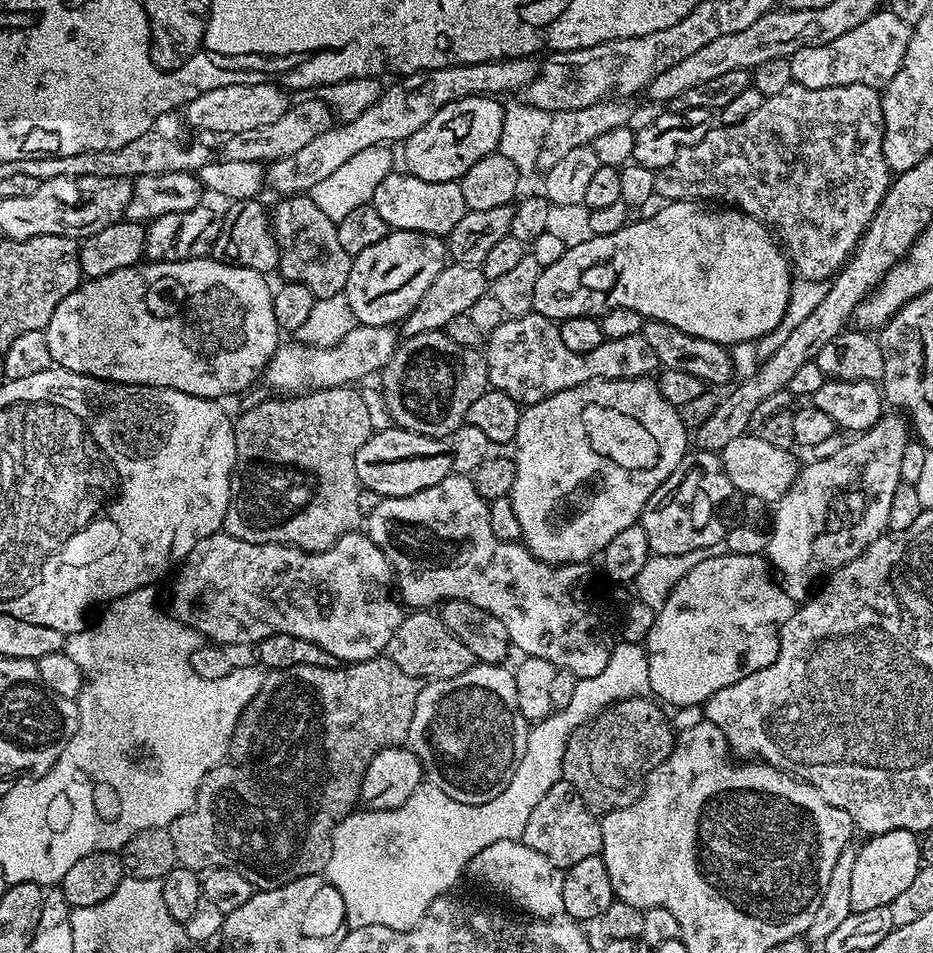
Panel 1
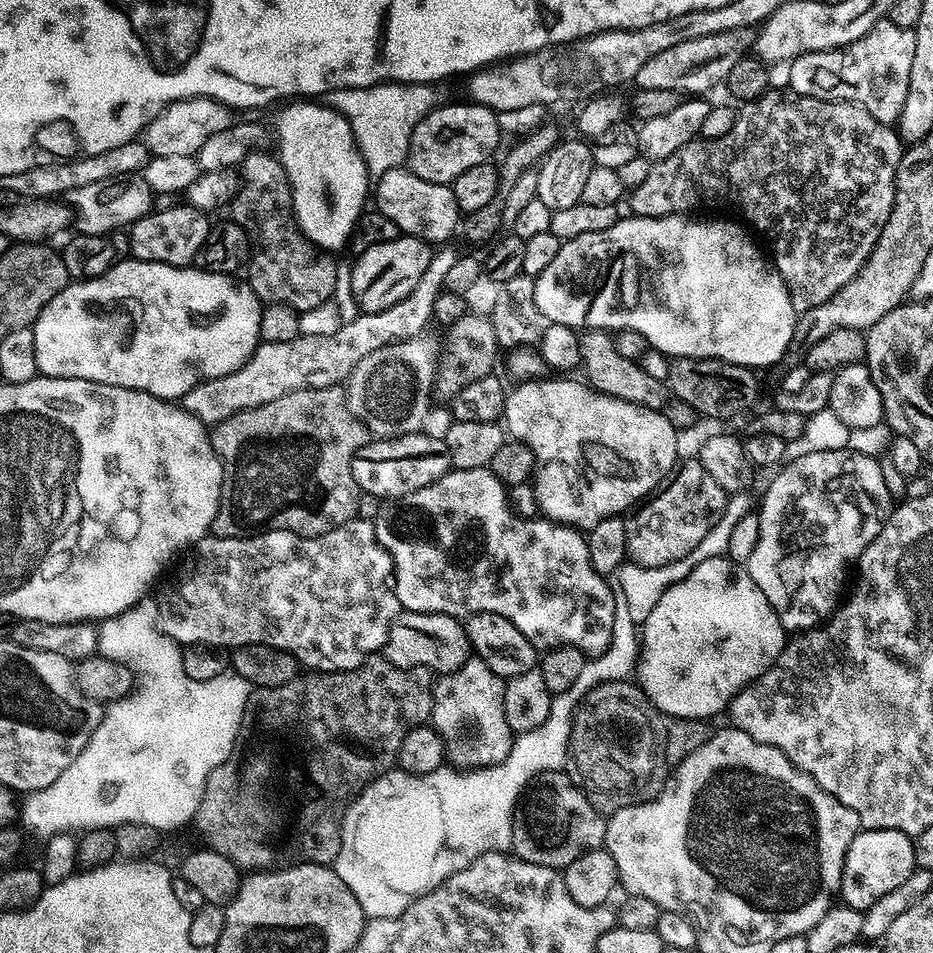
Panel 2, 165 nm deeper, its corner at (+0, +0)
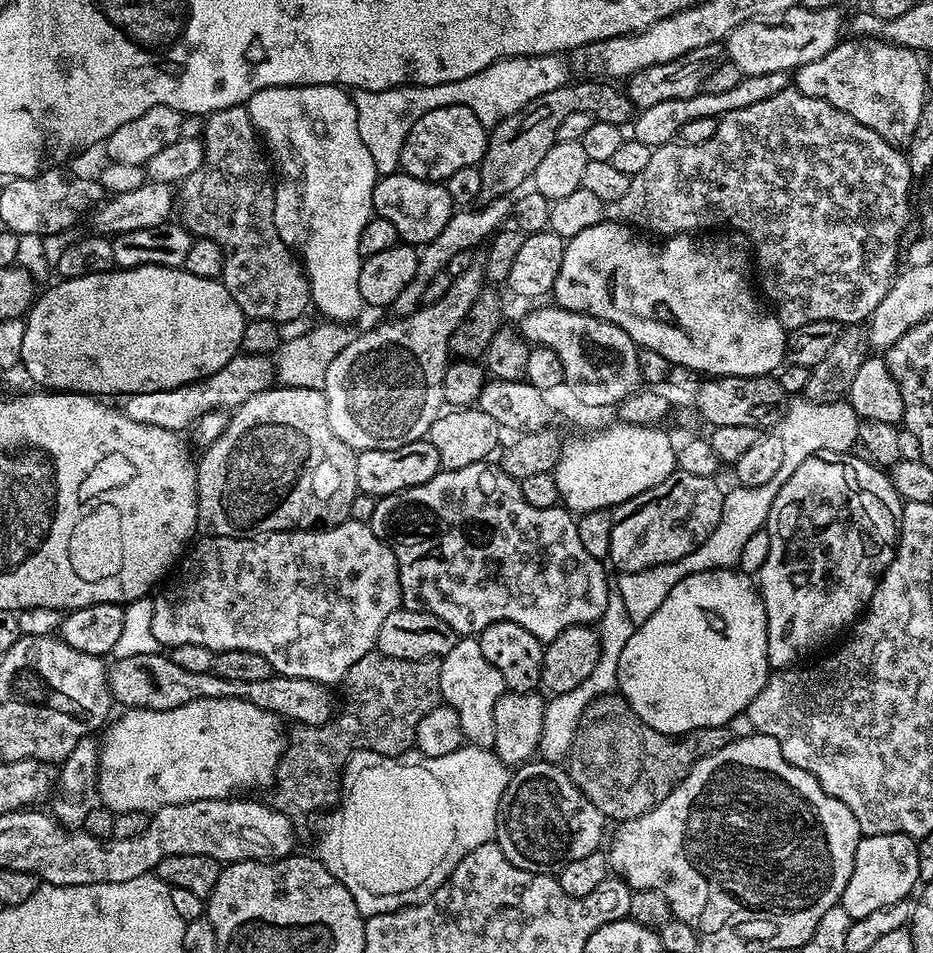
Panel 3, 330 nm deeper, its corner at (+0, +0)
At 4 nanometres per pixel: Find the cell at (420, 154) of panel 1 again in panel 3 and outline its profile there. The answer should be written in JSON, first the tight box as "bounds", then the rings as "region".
{"bounds":[399,106,489,182],"region":[[[442,106],[438,110],[430,110],[410,126],[410,134],[406,134],[406,142],[402,142],[402,154],[400,155],[399,171],[413,176],[419,180],[433,182],[447,182],[450,174],[457,170],[475,168],[486,154],[488,149],[489,129],[482,122],[478,122],[478,114],[466,106]]]}

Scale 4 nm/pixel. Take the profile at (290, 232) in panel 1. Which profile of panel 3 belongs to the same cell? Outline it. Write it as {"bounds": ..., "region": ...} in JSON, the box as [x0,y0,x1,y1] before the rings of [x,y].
{"bounds":[178,107,312,325],"region":[[[247,107],[220,108],[203,124],[204,161],[178,188],[183,227],[193,237],[210,238],[222,246],[224,289],[248,320],[273,320],[280,325],[305,315],[312,299],[308,276],[297,253],[282,242],[274,226],[274,172]]]}

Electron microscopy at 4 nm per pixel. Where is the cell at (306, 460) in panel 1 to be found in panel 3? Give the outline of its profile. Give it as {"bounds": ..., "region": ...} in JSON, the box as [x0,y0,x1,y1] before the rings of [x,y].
{"bounds":[196,386,358,540],"region":[[[273,386],[266,390],[254,394],[254,398],[246,398],[246,402],[242,402],[228,417],[228,425],[226,430],[222,432],[222,438],[218,438],[218,442],[214,442],[210,447],[203,449],[199,453],[198,463],[196,465],[196,527],[203,533],[205,537],[209,536],[225,536],[226,538],[238,538],[239,540],[245,538],[263,538],[270,532],[290,532],[297,528],[315,528],[317,526],[331,526],[333,524],[343,524],[345,520],[349,519],[352,514],[352,503],[358,494],[356,486],[356,458],[357,453],[353,452],[350,446],[346,446],[346,442],[342,442],[338,438],[338,434],[334,434],[334,430],[330,430],[330,418],[326,410],[326,398],[324,393],[318,389],[300,389],[283,386]]]}

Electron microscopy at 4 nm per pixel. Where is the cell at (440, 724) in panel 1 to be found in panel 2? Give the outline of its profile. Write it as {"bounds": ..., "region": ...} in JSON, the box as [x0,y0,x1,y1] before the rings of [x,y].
{"bounds":[430,658,514,770],"region":[[[470,658],[457,672],[441,675],[432,686],[430,727],[444,743],[447,763],[456,770],[492,768],[508,757],[514,733],[504,709],[505,681],[486,662]]]}

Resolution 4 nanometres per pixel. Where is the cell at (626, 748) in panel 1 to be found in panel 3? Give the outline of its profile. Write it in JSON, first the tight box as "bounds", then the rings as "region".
{"bounds":[566,694,734,821],"region":[[[619,694],[599,696],[588,703],[578,722],[566,757],[566,771],[574,786],[578,786],[581,794],[590,802],[594,802],[594,806],[598,806],[600,813],[609,821],[633,820],[658,806],[658,802],[665,800],[702,758],[722,750],[722,746],[731,742],[734,736],[728,731],[727,727],[699,728],[693,732],[686,732],[683,736],[667,736],[646,726],[646,722],[638,719],[623,696]]]}

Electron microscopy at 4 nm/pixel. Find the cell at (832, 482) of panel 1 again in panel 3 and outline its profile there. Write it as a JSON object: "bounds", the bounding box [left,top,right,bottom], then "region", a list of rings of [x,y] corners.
{"bounds":[758,452,902,669],"region":[[[830,452],[806,458],[806,462],[802,462],[802,466],[798,466],[798,470],[794,470],[794,474],[790,474],[790,478],[778,490],[778,494],[774,498],[774,506],[770,506],[770,514],[766,525],[768,553],[766,554],[766,562],[760,567],[758,573],[758,591],[764,600],[764,609],[768,615],[768,663],[773,669],[793,667],[799,661],[796,660],[799,656],[804,656],[807,652],[822,647],[827,640],[834,639],[840,631],[843,633],[849,626],[855,625],[858,617],[867,608],[876,589],[878,579],[876,559],[883,554],[884,548],[891,549],[898,539],[898,516],[894,510],[901,507],[902,501],[900,495],[894,490],[889,473],[873,464],[871,460],[863,455],[852,455],[842,452]]]}

